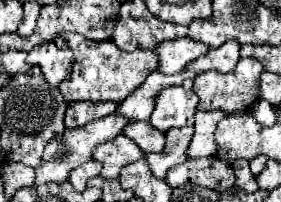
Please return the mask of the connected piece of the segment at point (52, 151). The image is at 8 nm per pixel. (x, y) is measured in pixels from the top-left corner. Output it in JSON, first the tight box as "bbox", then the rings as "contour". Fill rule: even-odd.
{"bbox":[34,113,130,185],"contour":[[[112,113],[104,119],[96,119],[96,123],[88,123],[84,127],[78,127],[78,129],[66,129],[60,137],[52,139],[46,149],[44,149],[44,157],[40,161],[40,165],[36,167],[36,179],[34,179],[34,185],[44,185],[44,183],[64,183],[68,181],[68,175],[72,169],[84,165],[86,161],[92,159],[92,151],[96,145],[100,143],[108,143],[110,139],[116,139],[122,129],[128,125],[130,121],[124,119],[122,115],[118,113]]]}

